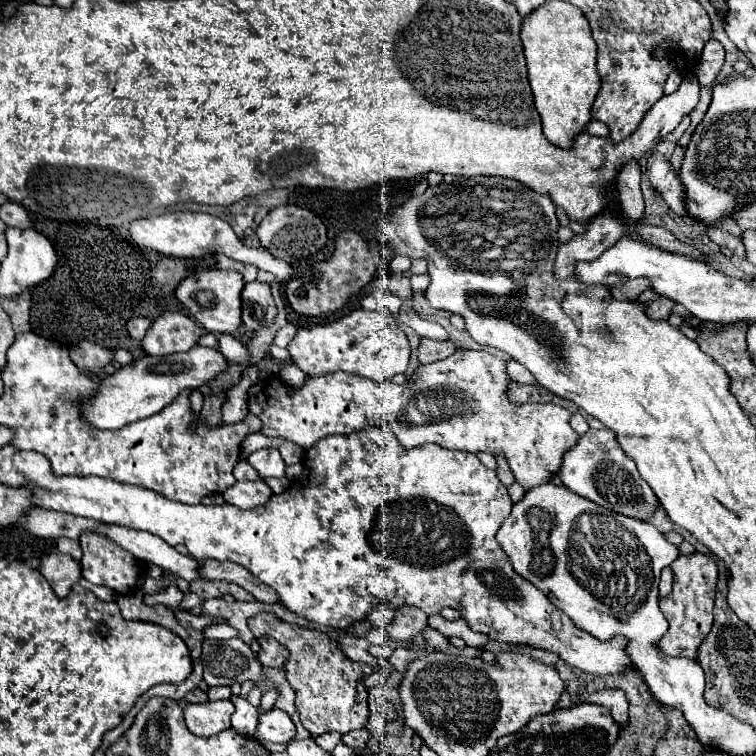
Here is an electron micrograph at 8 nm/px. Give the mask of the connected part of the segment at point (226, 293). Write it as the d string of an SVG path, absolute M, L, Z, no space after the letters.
M207 268L201 272L195 272L181 280L181 284L175 288L175 298L189 310L189 314L207 330L213 334L233 334L241 324L241 290L245 282L239 272L233 270L219 270L219 268Z

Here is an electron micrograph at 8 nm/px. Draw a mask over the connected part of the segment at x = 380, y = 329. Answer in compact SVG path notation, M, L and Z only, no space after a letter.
M353 310L351 314L315 328L301 328L287 346L293 362L307 376L323 376L331 372L351 372L371 380L391 380L395 374L405 372L409 364L409 342L389 310L369 312Z

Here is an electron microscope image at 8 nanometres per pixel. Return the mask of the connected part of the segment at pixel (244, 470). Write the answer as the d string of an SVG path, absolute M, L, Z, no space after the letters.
M241 460L237 466L235 466L235 470L233 470L233 474L235 474L235 478L239 480L239 482L243 482L243 480L251 480L251 482L255 482L255 480L259 480L257 476L257 472L245 462L245 460Z

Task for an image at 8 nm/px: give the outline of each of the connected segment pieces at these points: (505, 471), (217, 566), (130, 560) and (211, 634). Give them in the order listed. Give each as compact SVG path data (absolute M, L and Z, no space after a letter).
M499 454L499 456L495 456L495 460L497 460L497 476L499 476L499 480L503 482L503 486L511 486L515 480L513 480L513 474L511 474L511 468L509 468L509 464L507 464L507 460Z
M203 560L203 562L199 562L199 574L203 578L211 578L211 580L235 582L235 584L239 584L241 588L245 588L249 594L253 594L261 602L269 602L269 604L279 602L277 594L269 586L263 586L261 582L257 582L257 578L251 576L251 572L243 570L241 566L237 566L233 562Z
M85 536L85 540L79 542L83 548L81 570L85 580L107 586L119 594L133 591L139 576L135 556L121 552L121 548L113 548L107 540L97 540L97 536Z
M215 624L215 626L209 626L203 630L203 636L205 640L229 640L233 636L237 636L235 628L231 626L225 626L225 624Z

